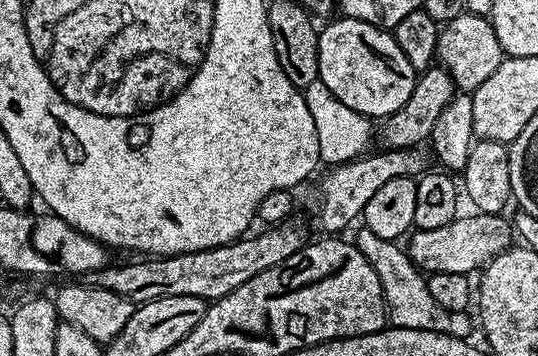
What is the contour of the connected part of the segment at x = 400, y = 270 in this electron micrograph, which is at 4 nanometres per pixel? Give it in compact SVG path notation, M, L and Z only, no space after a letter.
M364 228L358 230L355 244L359 248L359 252L363 252L363 256L367 256L367 264L371 264L371 268L375 268L375 276L379 276L379 284L383 284L385 313L390 327L415 328L423 332L439 332L463 339L470 337L469 333L472 332L473 326L475 330L474 319L472 322L468 318L470 315L463 310L450 312L447 308L439 308L439 304L435 304L431 292L427 292L426 275L418 270L416 264L409 259L408 253L402 247L400 250L397 242L383 240L379 236L375 236L375 232Z

